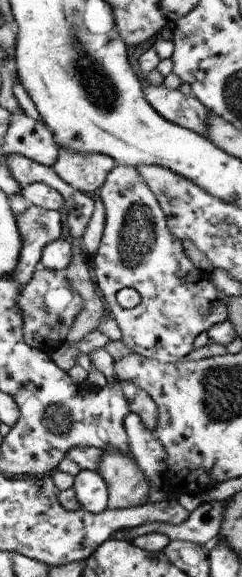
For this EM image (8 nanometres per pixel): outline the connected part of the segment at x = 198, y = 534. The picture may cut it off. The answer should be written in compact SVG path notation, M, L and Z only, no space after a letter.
M212 501L202 503L194 511L190 512L190 517L180 525L164 522L148 522L138 527L130 528L130 535L126 537L135 538L148 533L164 533L171 541L184 540L195 544L215 542L218 536L218 529L224 517L225 501Z

